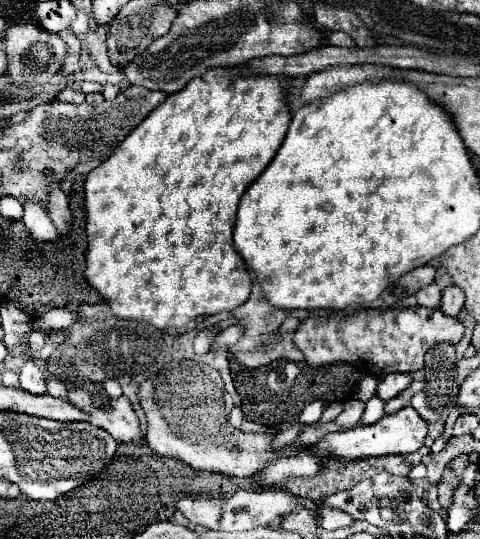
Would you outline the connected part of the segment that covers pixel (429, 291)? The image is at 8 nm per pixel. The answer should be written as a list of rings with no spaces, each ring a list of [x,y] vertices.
[[[431,284],[427,288],[421,288],[417,294],[415,294],[417,302],[421,306],[427,306],[427,308],[439,308],[441,306],[441,290],[437,284]]]

